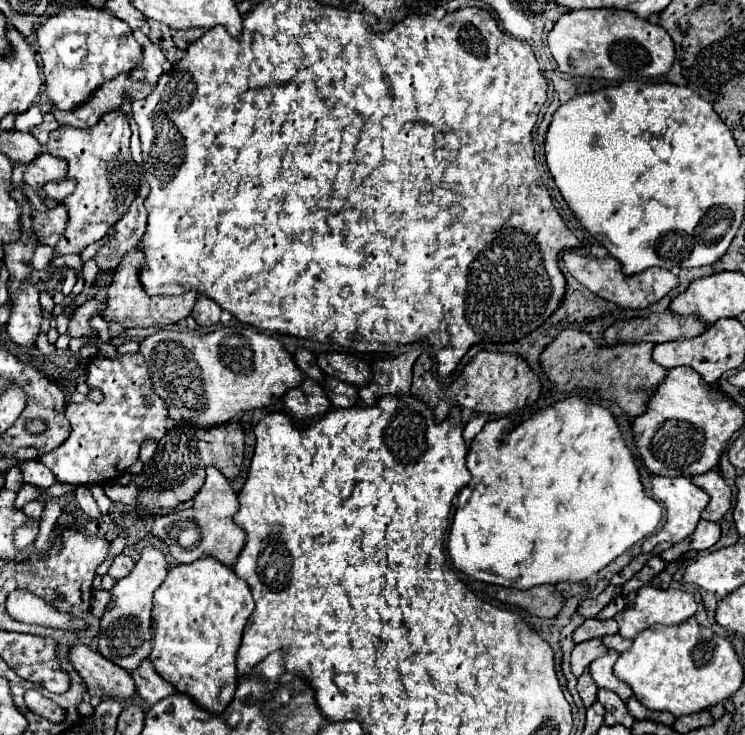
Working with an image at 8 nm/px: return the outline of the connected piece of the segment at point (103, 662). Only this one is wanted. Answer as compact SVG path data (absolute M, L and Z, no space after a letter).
M84 643L70 645L68 661L88 685L90 695L128 699L136 691L134 681L126 669L114 665Z

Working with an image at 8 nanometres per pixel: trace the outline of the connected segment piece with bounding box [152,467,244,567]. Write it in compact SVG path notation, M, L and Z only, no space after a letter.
M208 467L206 483L192 501L194 503L190 509L154 517L152 533L158 535L170 547L170 555L178 563L190 563L200 557L212 555L224 565L232 567L236 563L238 553L244 547L244 531L234 523L234 513L238 511L238 499L230 481L216 467Z

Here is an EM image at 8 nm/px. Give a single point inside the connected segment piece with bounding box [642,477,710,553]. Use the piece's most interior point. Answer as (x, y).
(684, 501)

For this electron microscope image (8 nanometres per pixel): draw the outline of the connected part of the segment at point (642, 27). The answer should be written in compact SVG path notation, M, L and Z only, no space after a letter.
M578 9L562 15L548 35L558 69L568 75L602 77L612 81L640 81L670 71L674 43L666 29L622 9Z

